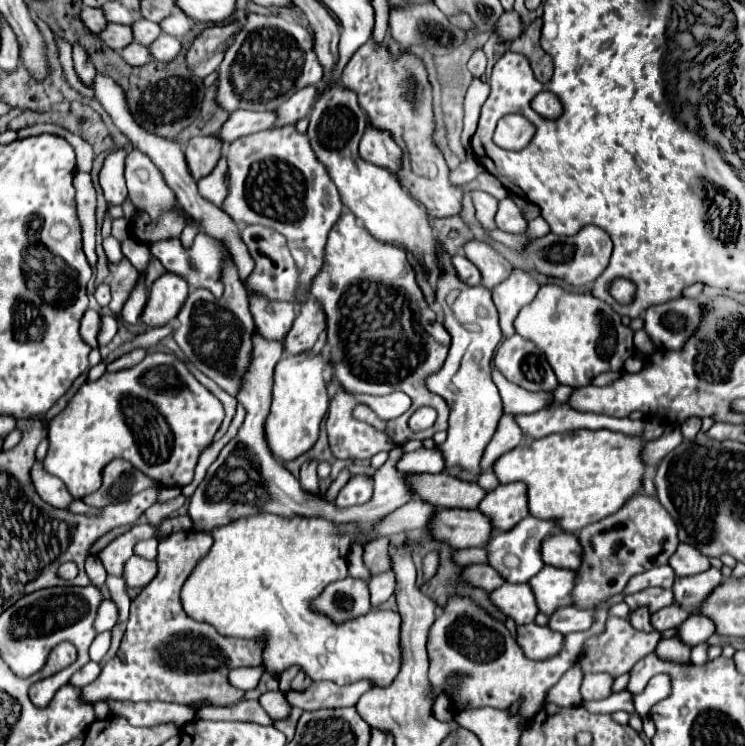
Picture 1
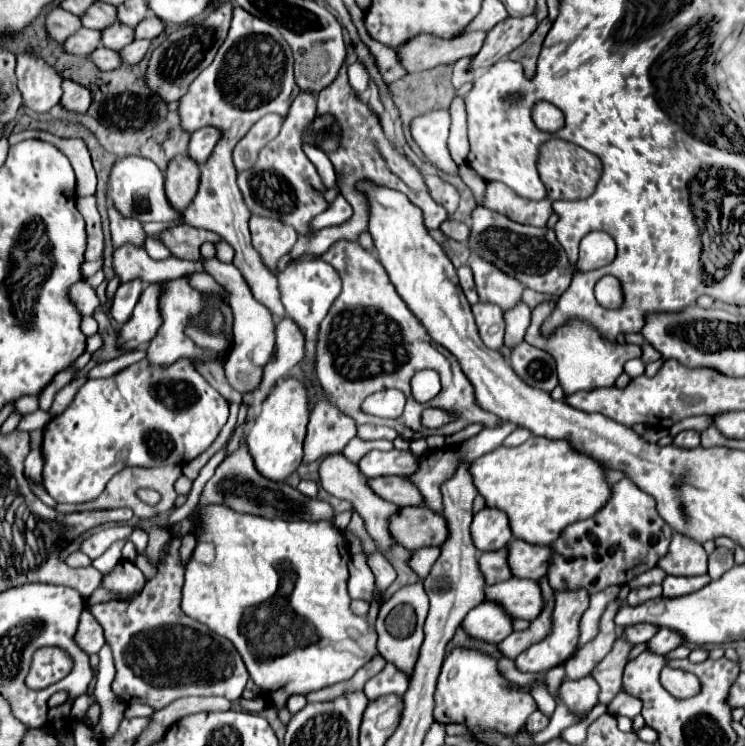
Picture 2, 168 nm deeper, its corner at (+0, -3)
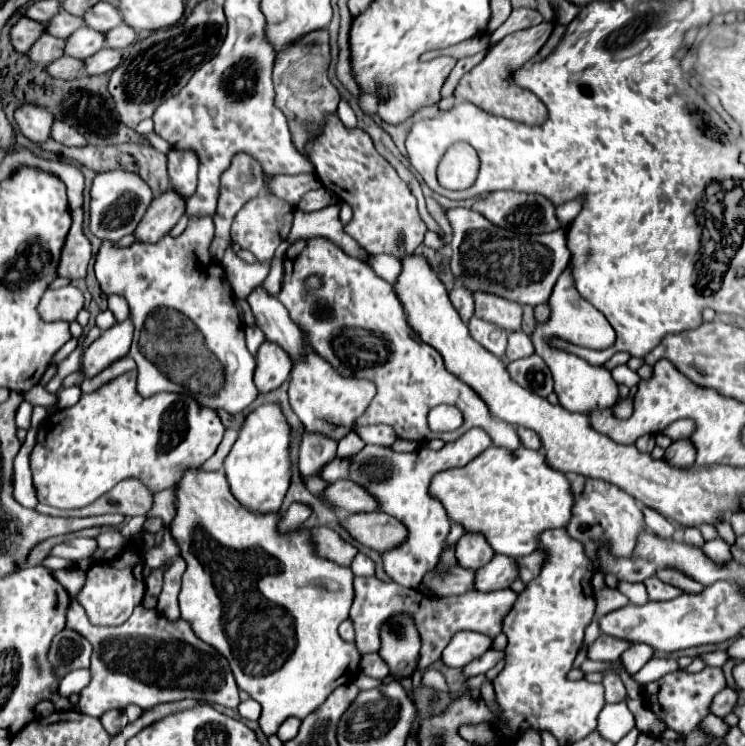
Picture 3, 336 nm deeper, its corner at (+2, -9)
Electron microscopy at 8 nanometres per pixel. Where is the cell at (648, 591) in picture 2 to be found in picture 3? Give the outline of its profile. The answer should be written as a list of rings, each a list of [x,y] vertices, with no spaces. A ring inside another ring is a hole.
[[[620,581],[620,587],[618,587],[628,599],[630,603],[634,605],[646,605],[650,599],[646,595],[646,587],[644,583],[628,583],[628,581]]]

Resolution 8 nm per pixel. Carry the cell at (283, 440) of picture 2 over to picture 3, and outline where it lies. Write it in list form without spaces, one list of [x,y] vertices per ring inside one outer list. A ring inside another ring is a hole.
[[[278,403],[260,405],[246,417],[238,441],[234,443],[232,451],[224,461],[230,489],[244,507],[258,513],[280,509],[292,479],[290,441],[292,441],[292,427]]]

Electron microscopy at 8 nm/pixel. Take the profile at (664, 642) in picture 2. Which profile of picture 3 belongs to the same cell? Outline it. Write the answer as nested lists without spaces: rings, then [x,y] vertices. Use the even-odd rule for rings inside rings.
[[[636,643],[636,645],[632,645],[632,647],[620,657],[620,661],[624,663],[626,671],[628,671],[630,675],[634,675],[636,671],[640,671],[640,669],[650,661],[652,655],[654,655],[654,649],[652,649],[652,647],[646,647],[644,643]]]

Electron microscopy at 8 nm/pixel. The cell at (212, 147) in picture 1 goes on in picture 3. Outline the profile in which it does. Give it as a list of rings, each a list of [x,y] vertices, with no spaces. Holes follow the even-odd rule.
[[[174,189],[156,195],[134,235],[142,243],[156,243],[178,223],[178,219],[184,215],[184,207],[186,203],[174,195]]]

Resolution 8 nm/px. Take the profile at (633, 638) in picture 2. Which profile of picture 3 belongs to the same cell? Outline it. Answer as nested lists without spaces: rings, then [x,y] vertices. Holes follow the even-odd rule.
[[[602,635],[602,639],[596,639],[596,643],[588,647],[588,659],[618,661],[626,647],[630,647],[630,643],[622,643],[622,639],[610,639],[610,635]]]

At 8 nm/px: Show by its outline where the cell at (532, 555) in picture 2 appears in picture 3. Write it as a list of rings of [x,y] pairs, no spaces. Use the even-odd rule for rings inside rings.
[[[494,555],[494,559],[478,571],[474,589],[478,591],[508,589],[512,581],[518,581],[518,559],[510,559],[508,555]]]

